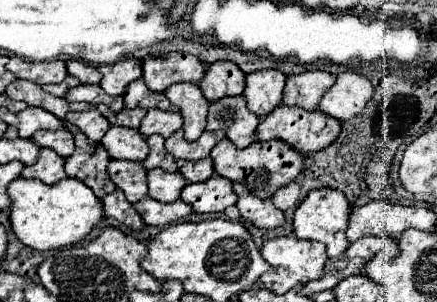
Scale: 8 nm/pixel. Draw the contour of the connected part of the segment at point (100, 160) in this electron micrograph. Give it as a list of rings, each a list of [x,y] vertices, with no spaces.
[[[75,131],[75,153],[65,159],[65,173],[83,181],[97,197],[103,199],[115,191],[115,185],[107,173],[109,161],[111,157],[101,143],[89,141],[85,135]]]

